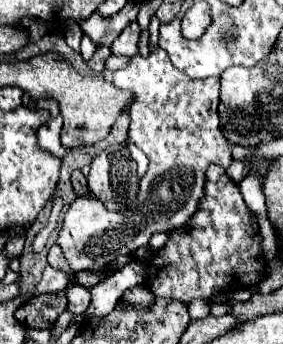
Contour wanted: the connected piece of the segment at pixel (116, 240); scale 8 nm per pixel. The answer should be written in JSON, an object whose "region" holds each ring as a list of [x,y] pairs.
{"region":[[[156,47],[150,51],[148,57],[142,55],[130,57],[128,67],[118,69],[114,73],[114,85],[122,89],[132,89],[136,97],[128,111],[132,119],[128,129],[128,141],[134,143],[140,151],[144,151],[144,155],[150,159],[150,169],[140,181],[136,203],[132,203],[132,207],[124,215],[108,211],[96,197],[78,197],[70,205],[56,243],[62,247],[64,257],[74,273],[90,269],[94,265],[104,265],[112,261],[116,255],[130,255],[136,249],[146,247],[154,233],[160,231],[168,233],[172,229],[184,227],[188,219],[196,213],[196,205],[200,205],[200,199],[204,197],[204,181],[208,165],[214,163],[226,169],[232,163],[230,143],[224,139],[218,119],[218,95],[220,95],[218,77],[188,79],[172,65],[168,53]]]}

